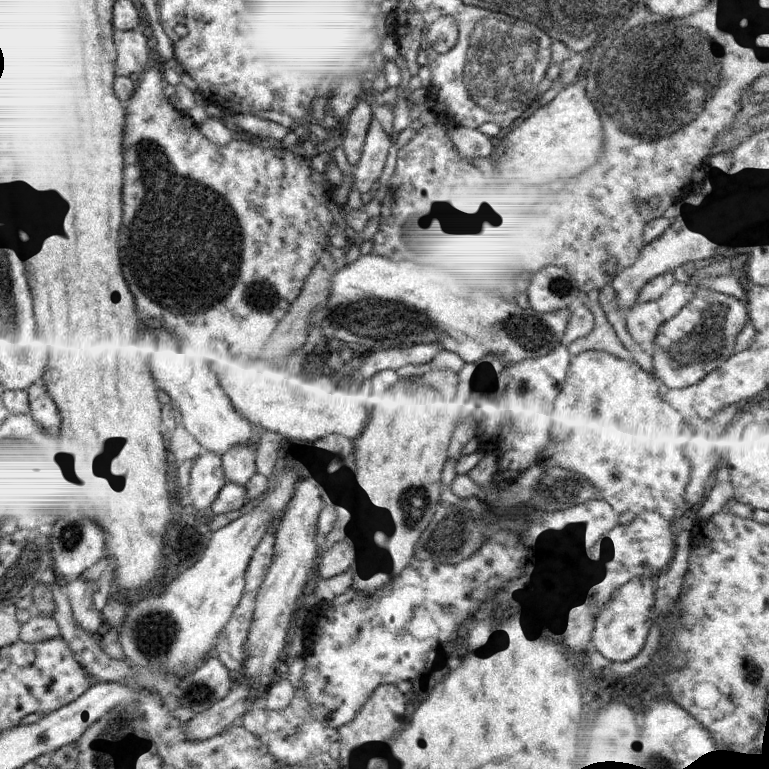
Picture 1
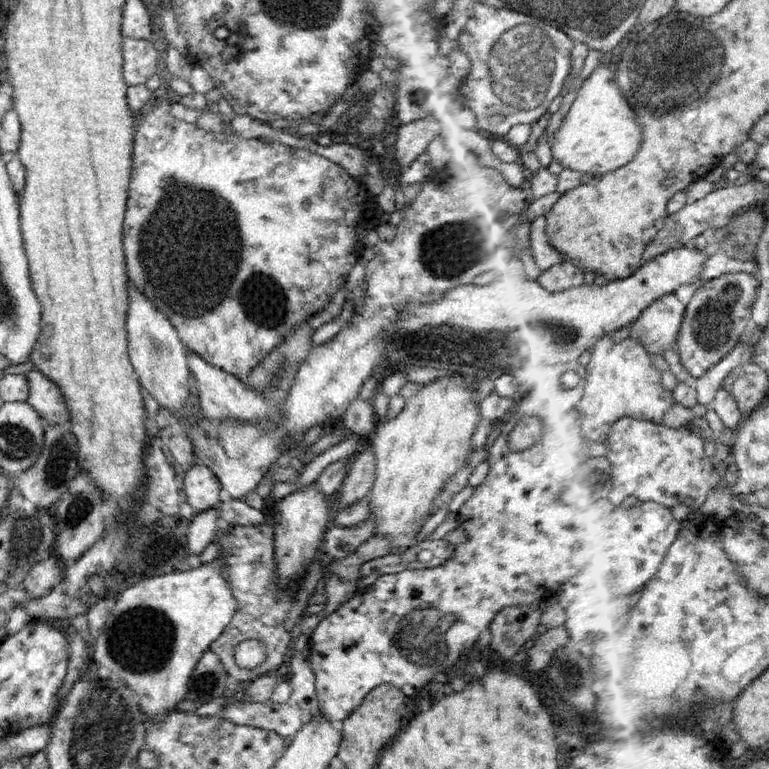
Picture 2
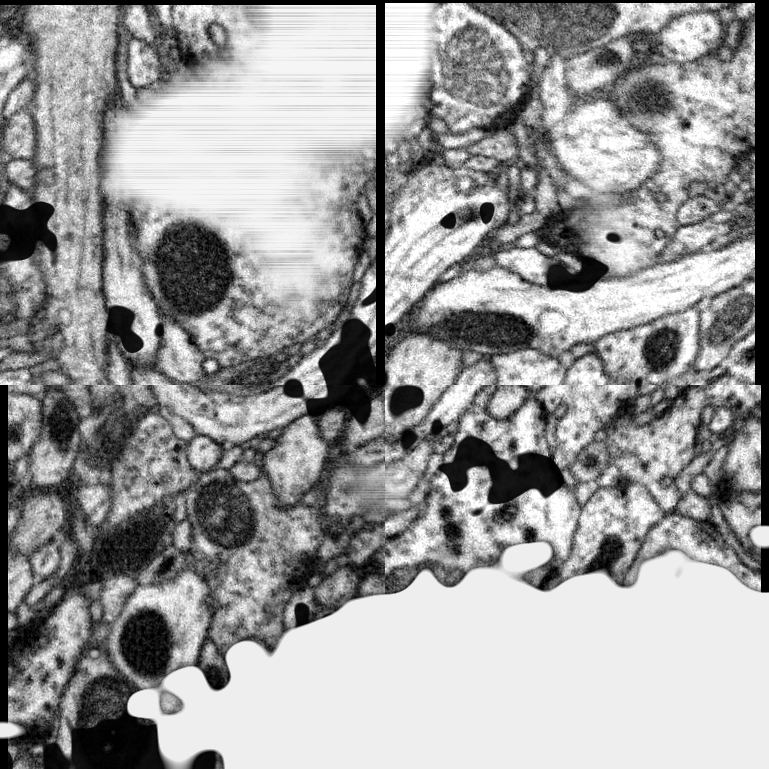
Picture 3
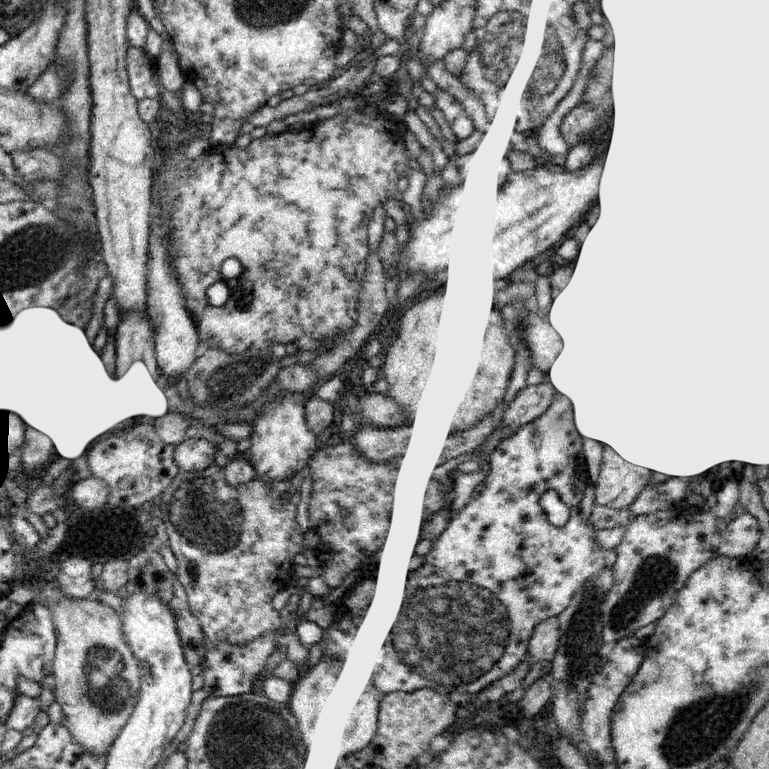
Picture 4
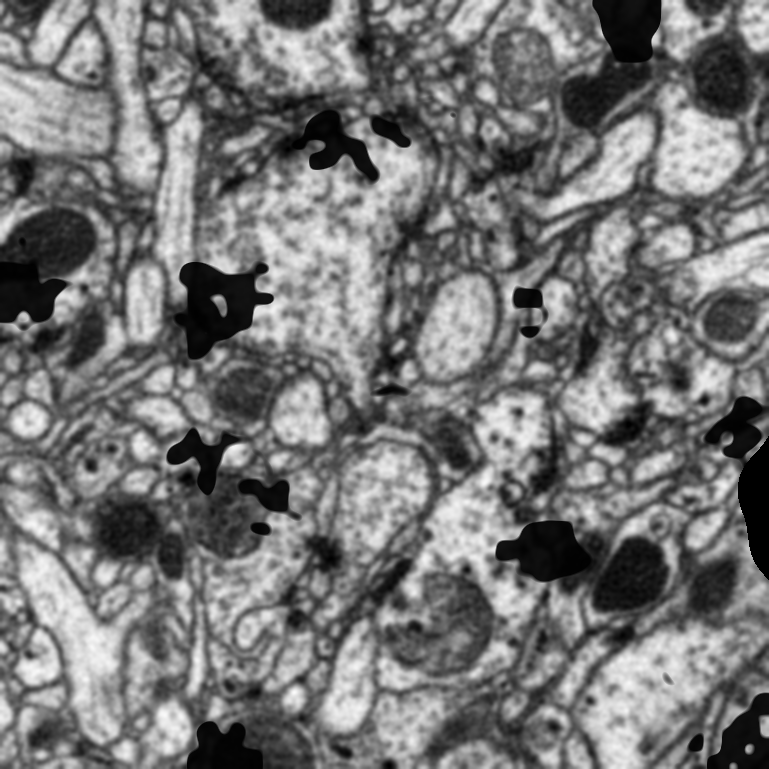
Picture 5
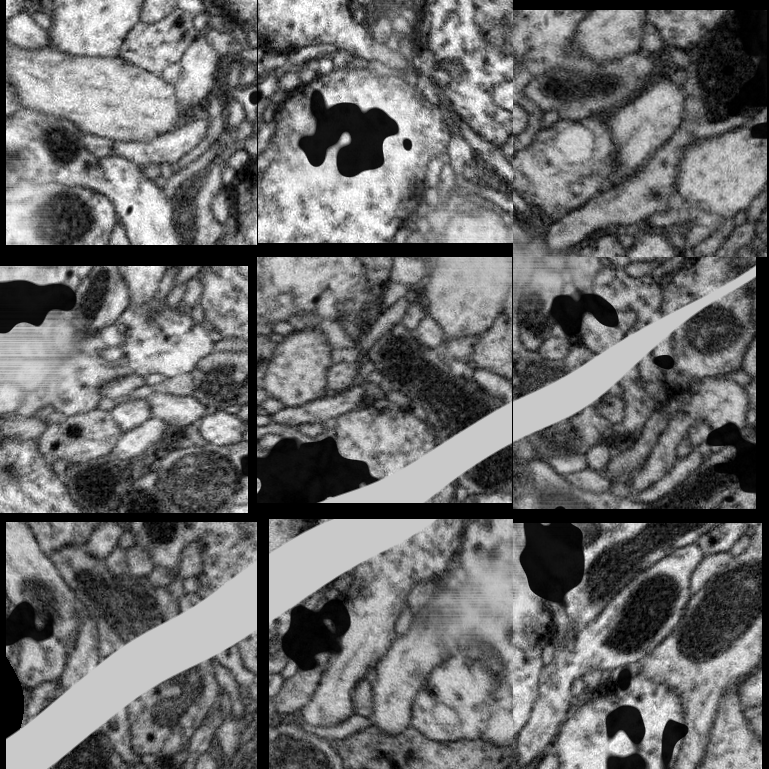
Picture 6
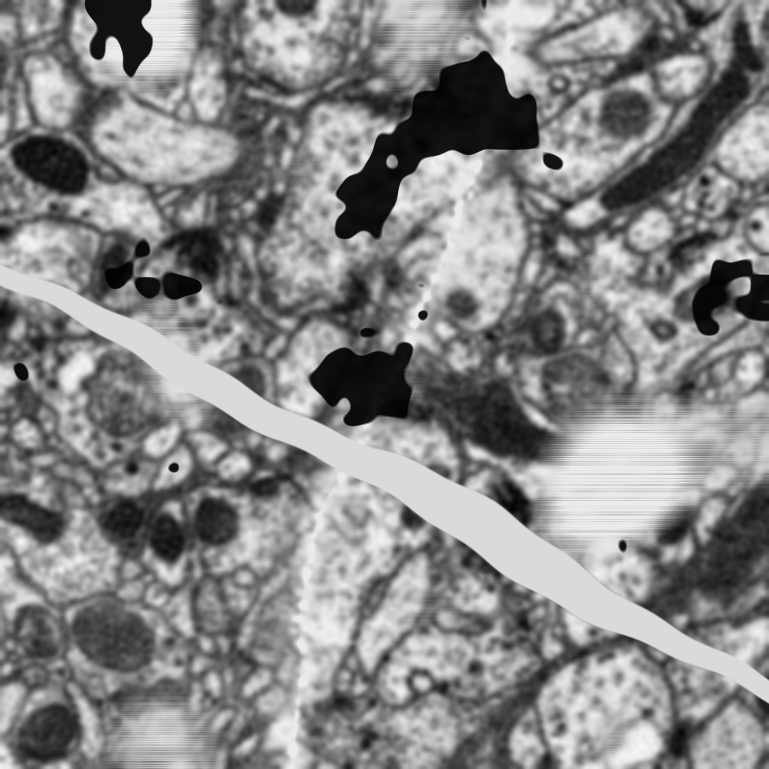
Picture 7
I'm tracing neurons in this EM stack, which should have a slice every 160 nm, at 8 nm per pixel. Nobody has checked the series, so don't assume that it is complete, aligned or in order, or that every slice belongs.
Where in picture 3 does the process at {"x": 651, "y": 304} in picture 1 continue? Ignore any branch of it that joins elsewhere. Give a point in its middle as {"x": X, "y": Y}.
{"x": 664, "y": 351}

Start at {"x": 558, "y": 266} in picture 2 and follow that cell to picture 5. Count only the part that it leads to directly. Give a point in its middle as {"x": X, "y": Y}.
{"x": 556, "y": 305}

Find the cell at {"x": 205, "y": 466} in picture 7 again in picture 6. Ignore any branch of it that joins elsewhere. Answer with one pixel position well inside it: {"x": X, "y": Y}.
{"x": 181, "y": 412}

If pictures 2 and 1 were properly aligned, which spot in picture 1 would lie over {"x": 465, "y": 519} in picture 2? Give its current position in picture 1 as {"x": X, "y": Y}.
{"x": 460, "y": 498}

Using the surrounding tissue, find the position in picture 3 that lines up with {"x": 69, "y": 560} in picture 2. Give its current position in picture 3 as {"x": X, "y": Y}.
{"x": 69, "y": 559}

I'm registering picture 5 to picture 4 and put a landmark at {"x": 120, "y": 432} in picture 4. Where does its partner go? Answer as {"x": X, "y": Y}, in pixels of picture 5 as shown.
{"x": 144, "y": 431}

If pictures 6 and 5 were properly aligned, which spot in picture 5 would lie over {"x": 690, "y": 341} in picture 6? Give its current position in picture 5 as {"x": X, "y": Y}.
{"x": 700, "y": 328}

